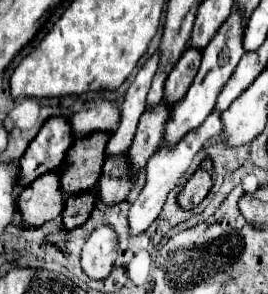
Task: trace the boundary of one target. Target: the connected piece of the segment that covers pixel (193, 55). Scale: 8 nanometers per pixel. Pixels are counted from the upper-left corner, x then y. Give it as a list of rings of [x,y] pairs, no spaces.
[[[186,49],[176,67],[170,71],[164,83],[164,103],[176,105],[192,85],[192,79],[200,67],[200,53],[198,49]]]

